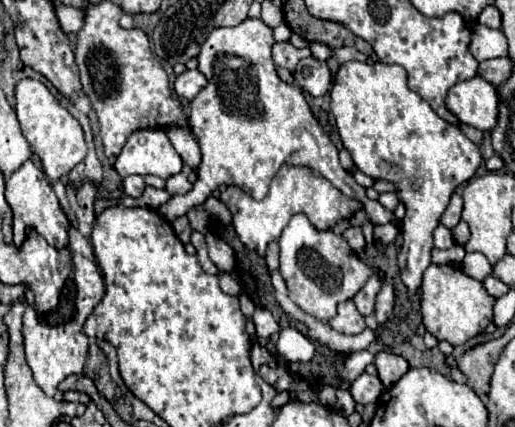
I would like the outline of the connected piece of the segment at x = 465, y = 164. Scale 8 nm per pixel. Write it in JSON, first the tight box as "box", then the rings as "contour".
{"box":[331,60,479,294],"contour":[[[357,60],[341,64],[331,86],[331,114],[337,120],[337,132],[345,150],[351,154],[355,166],[373,180],[385,180],[395,184],[395,194],[407,208],[401,226],[403,248],[399,252],[399,270],[409,294],[417,294],[421,288],[423,272],[431,264],[433,230],[439,226],[439,220],[455,188],[471,180],[475,170],[479,168],[479,148],[461,132],[459,126],[447,124],[447,120],[443,120],[425,100],[421,100],[413,90],[409,90],[407,72],[401,66],[393,64],[363,64]]]}

